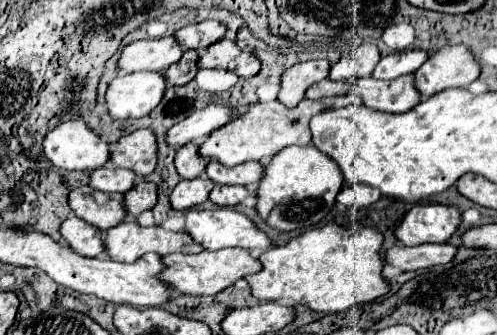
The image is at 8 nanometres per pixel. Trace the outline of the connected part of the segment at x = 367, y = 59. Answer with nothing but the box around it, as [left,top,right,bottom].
[328,43,382,81]

